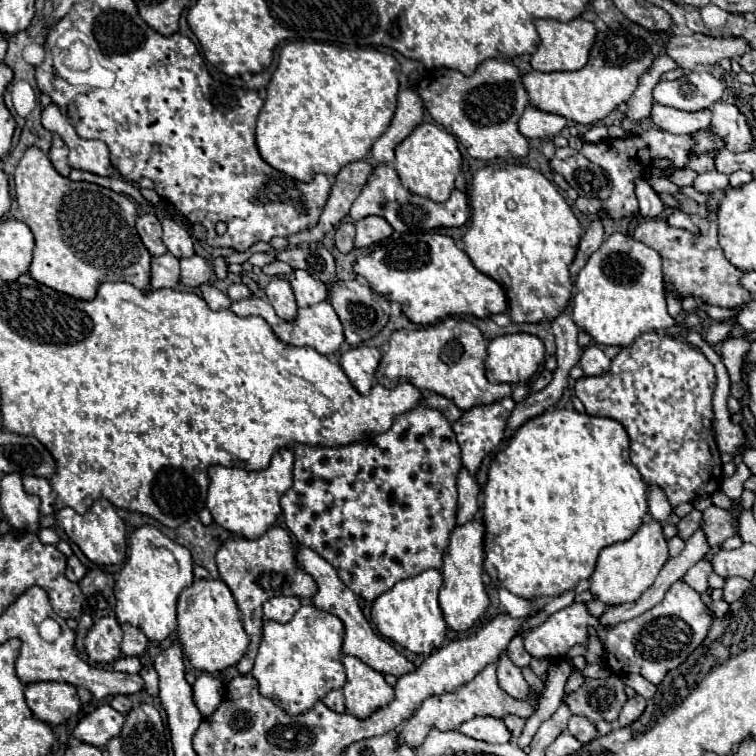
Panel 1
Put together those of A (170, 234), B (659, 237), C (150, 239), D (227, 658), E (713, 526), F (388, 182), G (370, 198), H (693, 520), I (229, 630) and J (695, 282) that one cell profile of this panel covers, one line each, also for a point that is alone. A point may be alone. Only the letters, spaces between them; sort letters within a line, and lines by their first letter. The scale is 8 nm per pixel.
A
B J
C
D I
E
F G
H

